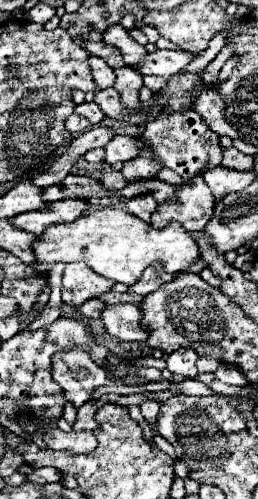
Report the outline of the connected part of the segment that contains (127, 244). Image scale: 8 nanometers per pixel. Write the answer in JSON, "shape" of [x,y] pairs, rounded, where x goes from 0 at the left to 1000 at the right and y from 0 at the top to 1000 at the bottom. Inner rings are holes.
{"shape":[[[395,415],[372,423],[341,423],[271,451],[256,447],[186,451],[178,463],[124,483],[124,503],[132,503],[132,547],[147,555],[171,555],[209,527],[264,531],[318,523],[364,547],[488,571],[519,571],[543,559],[550,543],[612,523],[636,531],[643,543],[682,547],[698,539],[721,539],[767,519],[760,483],[736,475],[736,467],[713,463],[705,451],[667,443],[651,455],[612,463],[566,443],[457,415]]]}

